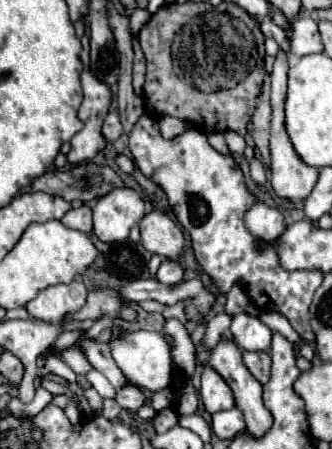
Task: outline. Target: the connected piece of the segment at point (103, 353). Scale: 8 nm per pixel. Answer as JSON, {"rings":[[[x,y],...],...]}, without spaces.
{"rings":[[[81,334],[79,340],[77,340],[77,346],[83,350],[87,362],[95,370],[99,370],[115,388],[121,388],[123,384],[127,384],[127,378],[123,376],[123,372],[117,368],[115,360],[111,358],[111,352],[109,352],[107,344],[89,340],[89,338],[85,338],[85,334]]]}

